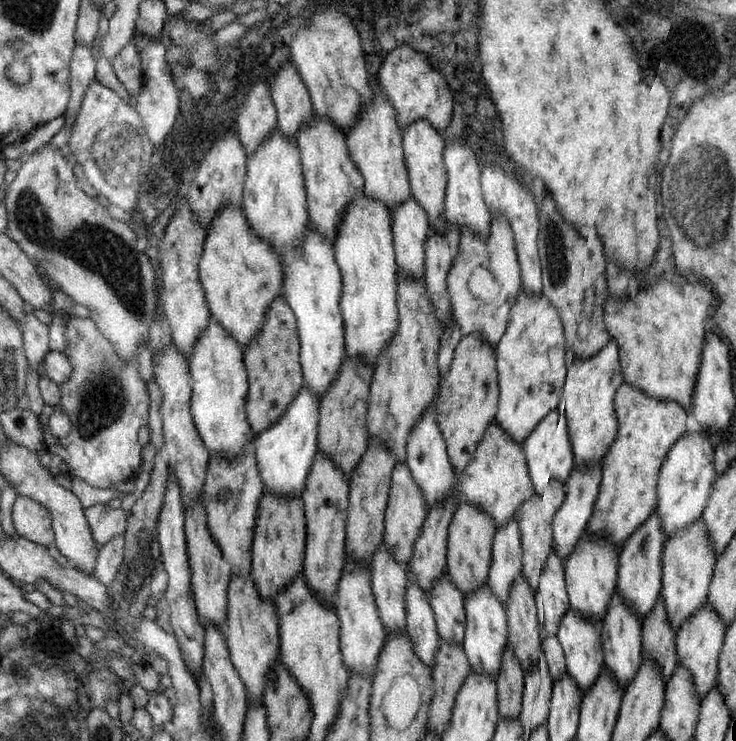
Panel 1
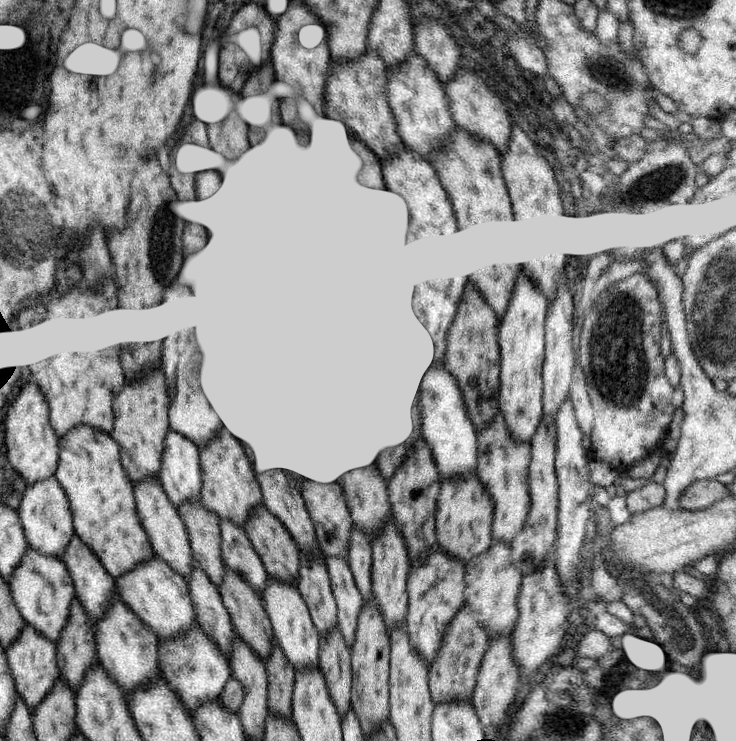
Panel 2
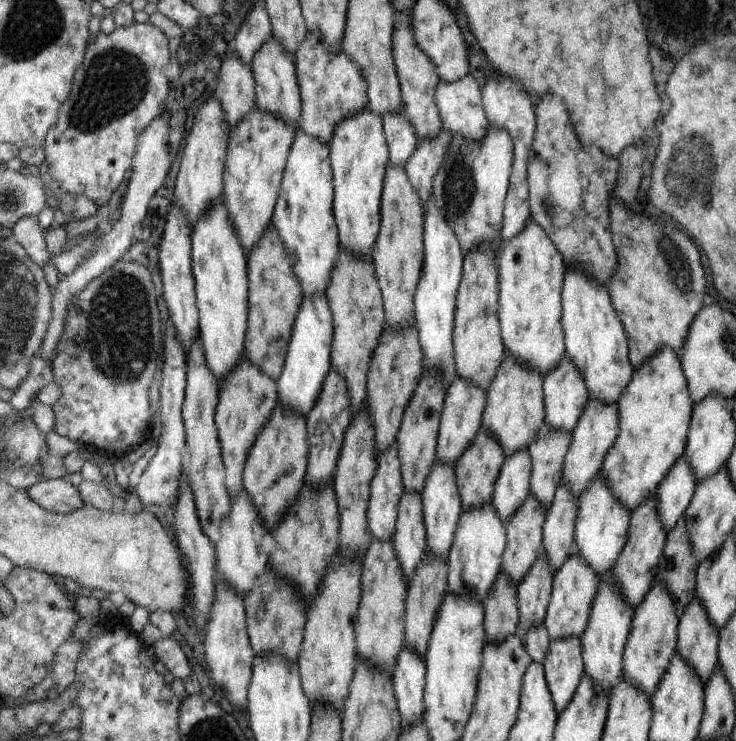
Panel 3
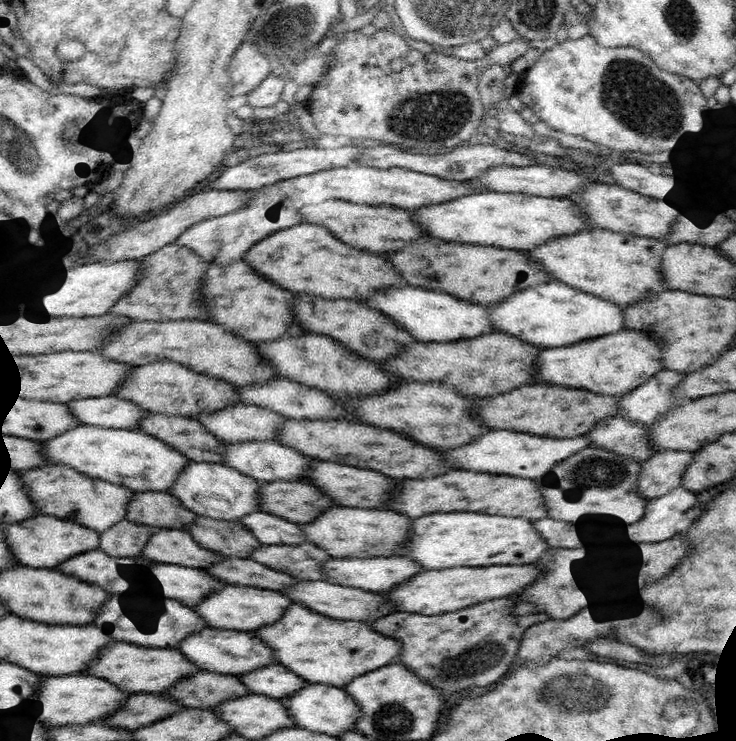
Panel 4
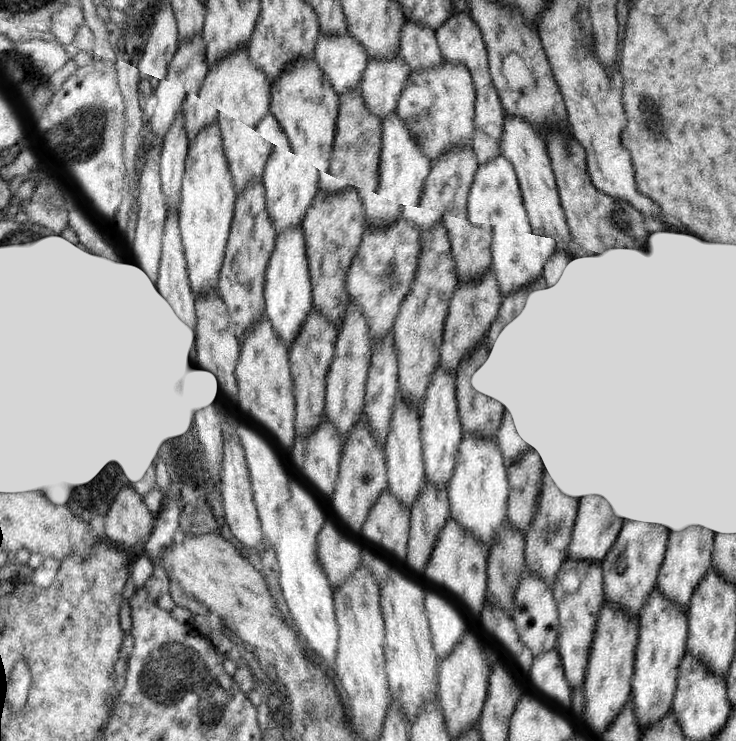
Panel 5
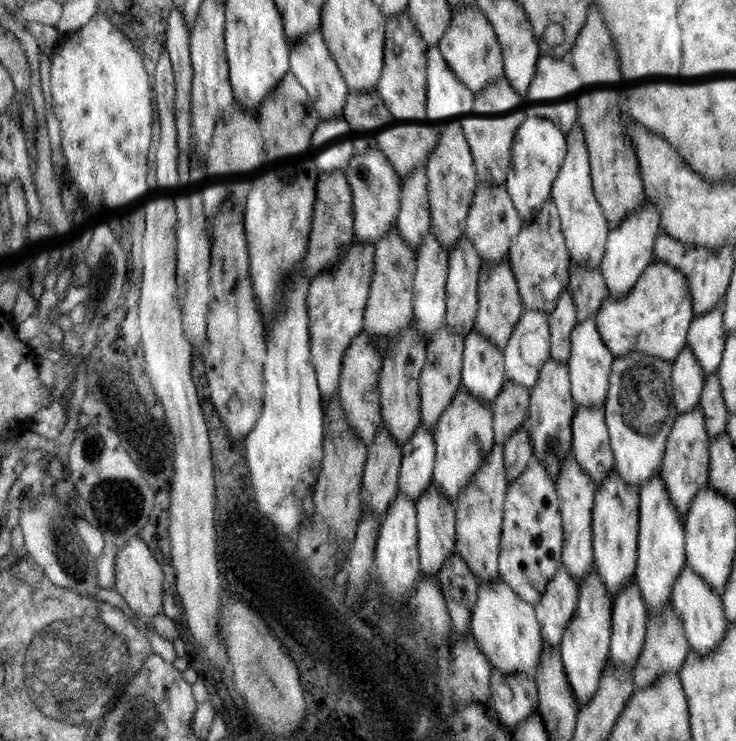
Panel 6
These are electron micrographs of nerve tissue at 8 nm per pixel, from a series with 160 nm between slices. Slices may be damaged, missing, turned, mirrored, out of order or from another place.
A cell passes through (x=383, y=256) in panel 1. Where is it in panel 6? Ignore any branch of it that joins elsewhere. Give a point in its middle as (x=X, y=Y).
(x=353, y=27)

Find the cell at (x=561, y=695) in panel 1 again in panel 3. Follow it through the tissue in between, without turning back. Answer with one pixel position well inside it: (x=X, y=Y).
(x=564, y=665)

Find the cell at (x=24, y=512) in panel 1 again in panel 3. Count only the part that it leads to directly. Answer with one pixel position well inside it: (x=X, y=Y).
(x=62, y=497)

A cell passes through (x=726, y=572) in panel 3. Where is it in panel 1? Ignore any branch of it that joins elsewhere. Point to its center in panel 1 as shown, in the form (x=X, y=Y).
(x=698, y=643)

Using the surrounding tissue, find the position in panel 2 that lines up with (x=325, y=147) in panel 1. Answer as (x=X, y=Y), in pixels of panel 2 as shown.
(x=367, y=119)

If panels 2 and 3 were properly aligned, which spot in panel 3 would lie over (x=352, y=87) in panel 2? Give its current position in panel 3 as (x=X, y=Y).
(x=332, y=116)

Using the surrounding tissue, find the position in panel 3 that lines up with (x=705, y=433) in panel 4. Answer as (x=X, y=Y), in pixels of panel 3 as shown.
(x=426, y=38)

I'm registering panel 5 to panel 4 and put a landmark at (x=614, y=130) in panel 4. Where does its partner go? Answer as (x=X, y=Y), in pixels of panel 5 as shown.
(x=118, y=157)

